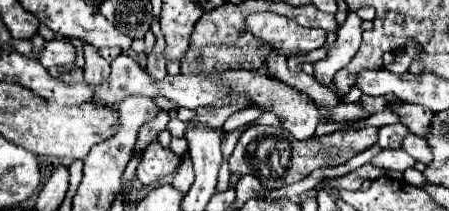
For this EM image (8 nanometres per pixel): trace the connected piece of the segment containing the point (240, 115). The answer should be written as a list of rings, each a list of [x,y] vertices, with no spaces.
[[[256,107],[236,111],[231,114],[224,123],[224,130],[226,132],[231,132],[243,124],[253,122],[261,115],[262,111],[260,111],[260,109],[256,109]]]

